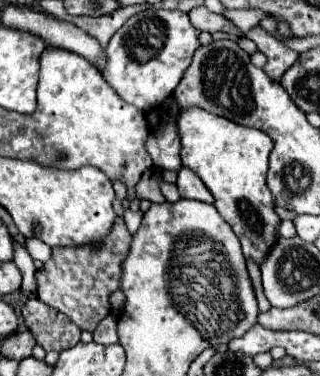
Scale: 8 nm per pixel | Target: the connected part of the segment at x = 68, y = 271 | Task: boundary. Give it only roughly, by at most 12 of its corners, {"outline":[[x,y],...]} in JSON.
{"outline":[[118,217],[104,243],[56,247],[38,299],[94,331],[120,289],[132,235]]}

